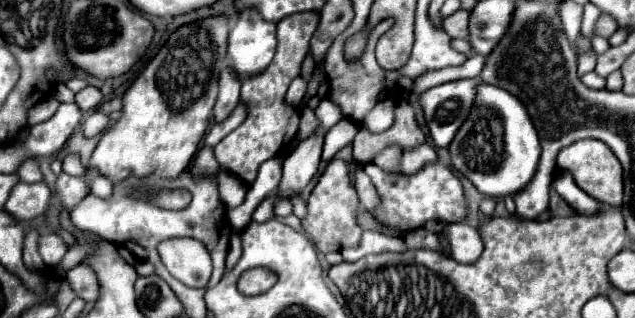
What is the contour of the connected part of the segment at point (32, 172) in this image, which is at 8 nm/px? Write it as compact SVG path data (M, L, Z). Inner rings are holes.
M25 160L25 162L19 166L17 176L21 178L21 182L29 182L29 184L31 184L31 182L41 182L41 180L43 180L41 170L39 170L39 166L37 166L35 160Z

